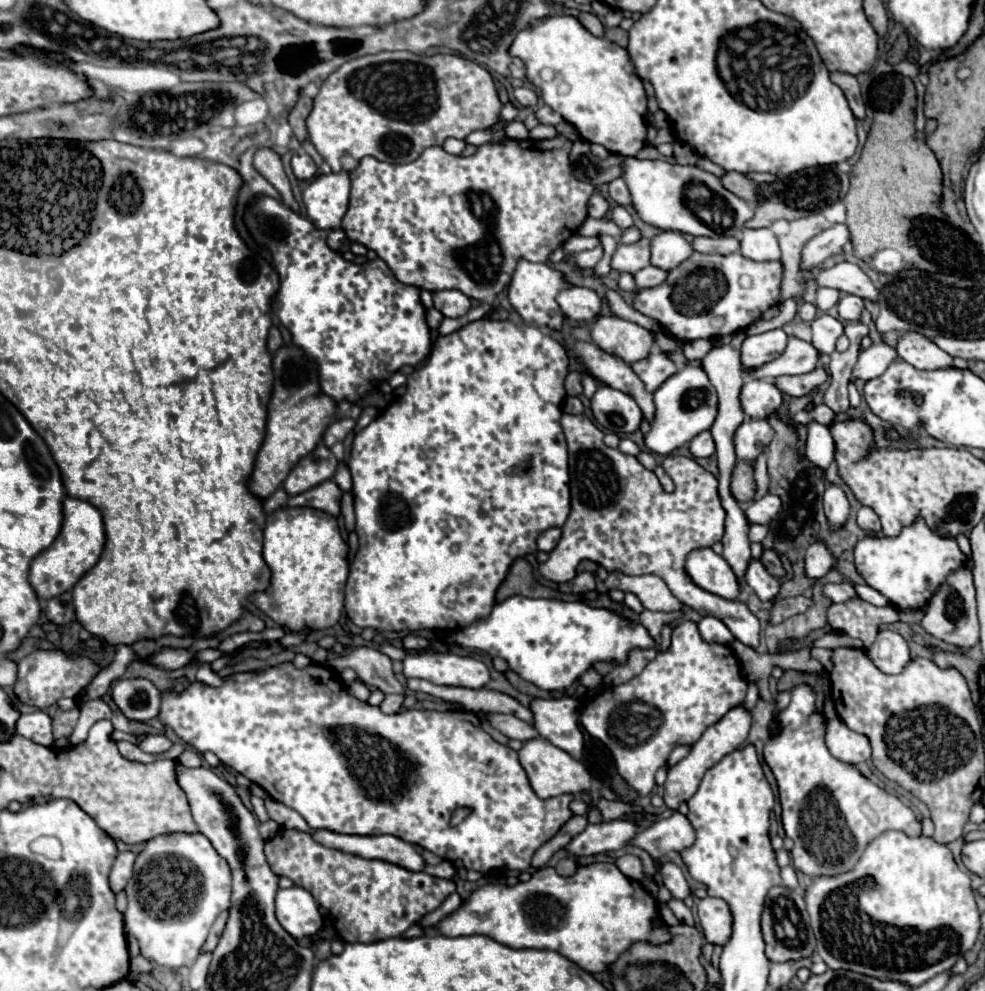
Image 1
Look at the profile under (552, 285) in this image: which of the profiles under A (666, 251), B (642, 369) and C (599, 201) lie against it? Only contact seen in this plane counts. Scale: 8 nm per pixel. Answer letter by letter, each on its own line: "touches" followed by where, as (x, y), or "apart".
A: apart
B: apart
C: apart

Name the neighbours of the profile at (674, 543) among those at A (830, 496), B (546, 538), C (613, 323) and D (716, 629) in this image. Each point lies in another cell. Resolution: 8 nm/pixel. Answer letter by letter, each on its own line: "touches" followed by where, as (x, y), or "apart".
A: apart
B: touches (558, 541)
C: apart
D: touches (723, 623)

